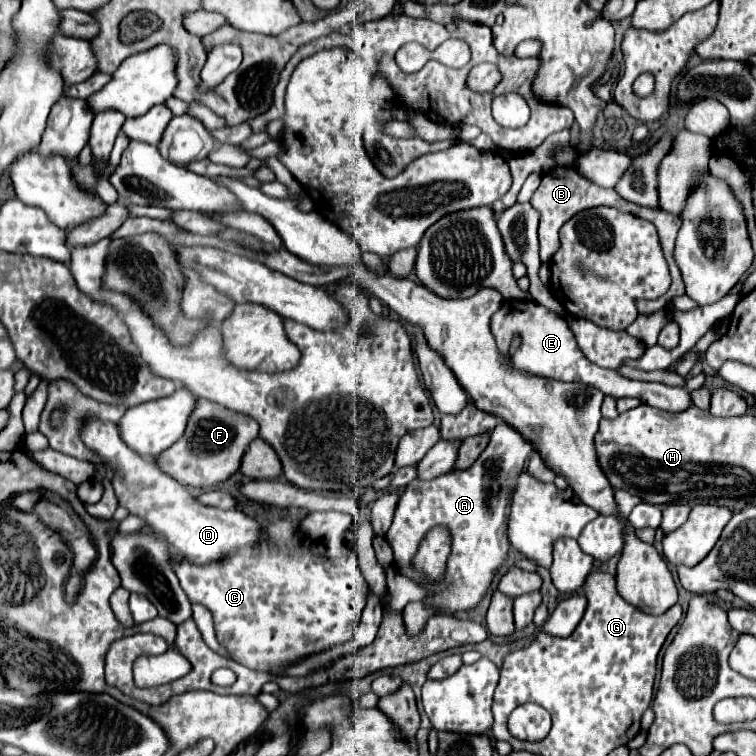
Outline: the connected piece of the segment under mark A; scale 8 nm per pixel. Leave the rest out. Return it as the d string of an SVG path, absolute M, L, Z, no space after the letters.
M497 424L495 430L491 432L489 444L487 448L481 452L481 456L477 458L477 462L467 468L467 470L451 470L439 478L433 478L429 482L423 480L413 480L405 492L399 498L397 510L395 510L395 518L393 524L387 532L387 540L393 548L395 554L395 566L403 576L409 576L411 580L417 580L417 572L411 568L411 560L417 554L419 542L425 536L425 532L435 526L435 524L443 524L449 526L451 536L453 536L453 550L449 556L449 564L447 564L447 572L445 578L437 584L437 586L429 586L423 584L425 588L433 590L435 594L425 598L427 604L437 606L441 612L459 612L459 610L467 610L475 604L479 604L497 572L497 568L503 564L503 560L507 558L507 550L509 550L509 540L507 540L507 516L509 516L509 506L511 506L511 494L515 490L515 482L517 476L523 472L525 460L531 454L531 444L527 444L527 440L521 434L515 434L515 430L507 424Z

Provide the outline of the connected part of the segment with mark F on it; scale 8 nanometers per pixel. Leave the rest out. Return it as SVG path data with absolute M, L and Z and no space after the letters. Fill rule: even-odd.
M197 398L197 408L193 410L193 416L189 416L189 424L181 440L177 440L173 446L161 452L155 464L165 474L173 476L177 482L185 486L211 488L225 482L229 476L233 476L239 470L243 454L247 446L257 438L257 434L259 434L259 424L249 416L231 412L205 398Z

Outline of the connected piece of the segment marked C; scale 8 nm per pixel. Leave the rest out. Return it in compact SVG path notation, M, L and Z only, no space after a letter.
M271 516L261 518L261 524L269 528L269 548L249 548L249 552L237 552L237 556L225 564L197 566L173 558L173 572L177 572L189 602L201 604L213 614L217 640L235 662L257 672L281 674L287 666L311 654L319 654L337 644L349 642L361 622L369 588L361 576L357 554L351 546L345 558L333 560L325 556L323 544L319 540L311 540L311 536L301 528L299 520L289 516Z

